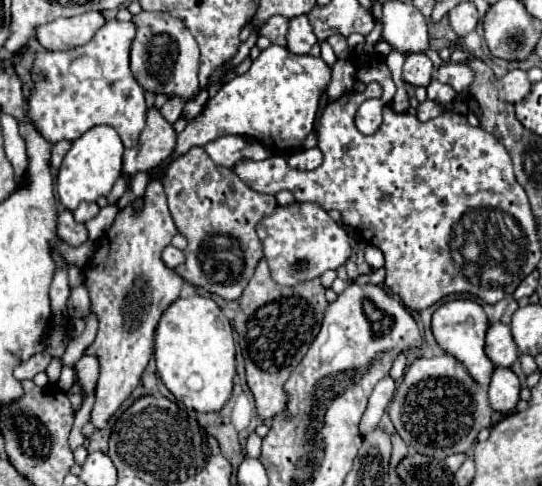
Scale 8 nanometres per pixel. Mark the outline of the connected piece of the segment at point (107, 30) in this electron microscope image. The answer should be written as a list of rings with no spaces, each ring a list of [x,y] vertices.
[[[109,19],[89,43],[77,49],[69,51],[39,51],[37,57],[33,59],[31,67],[31,91],[27,97],[27,113],[29,121],[45,137],[49,143],[57,143],[61,139],[75,141],[79,139],[85,131],[89,131],[95,125],[109,125],[113,127],[125,147],[135,147],[139,141],[139,135],[145,127],[145,117],[147,117],[147,105],[145,105],[145,93],[135,81],[131,69],[129,69],[129,49],[131,41],[135,37],[135,25],[131,21],[117,21]]]

